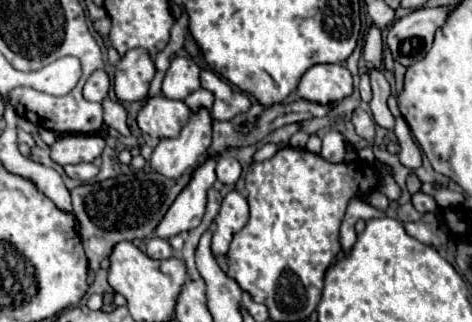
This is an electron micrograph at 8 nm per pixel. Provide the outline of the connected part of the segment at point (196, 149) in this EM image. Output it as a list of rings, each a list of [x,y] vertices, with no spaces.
[[[199,110],[197,114],[193,114],[189,118],[187,126],[181,130],[181,134],[177,138],[165,138],[159,142],[149,164],[155,172],[159,172],[163,176],[181,178],[183,174],[193,170],[193,166],[199,162],[199,156],[203,156],[209,150],[209,144],[211,144],[211,114],[209,114],[209,110]]]

